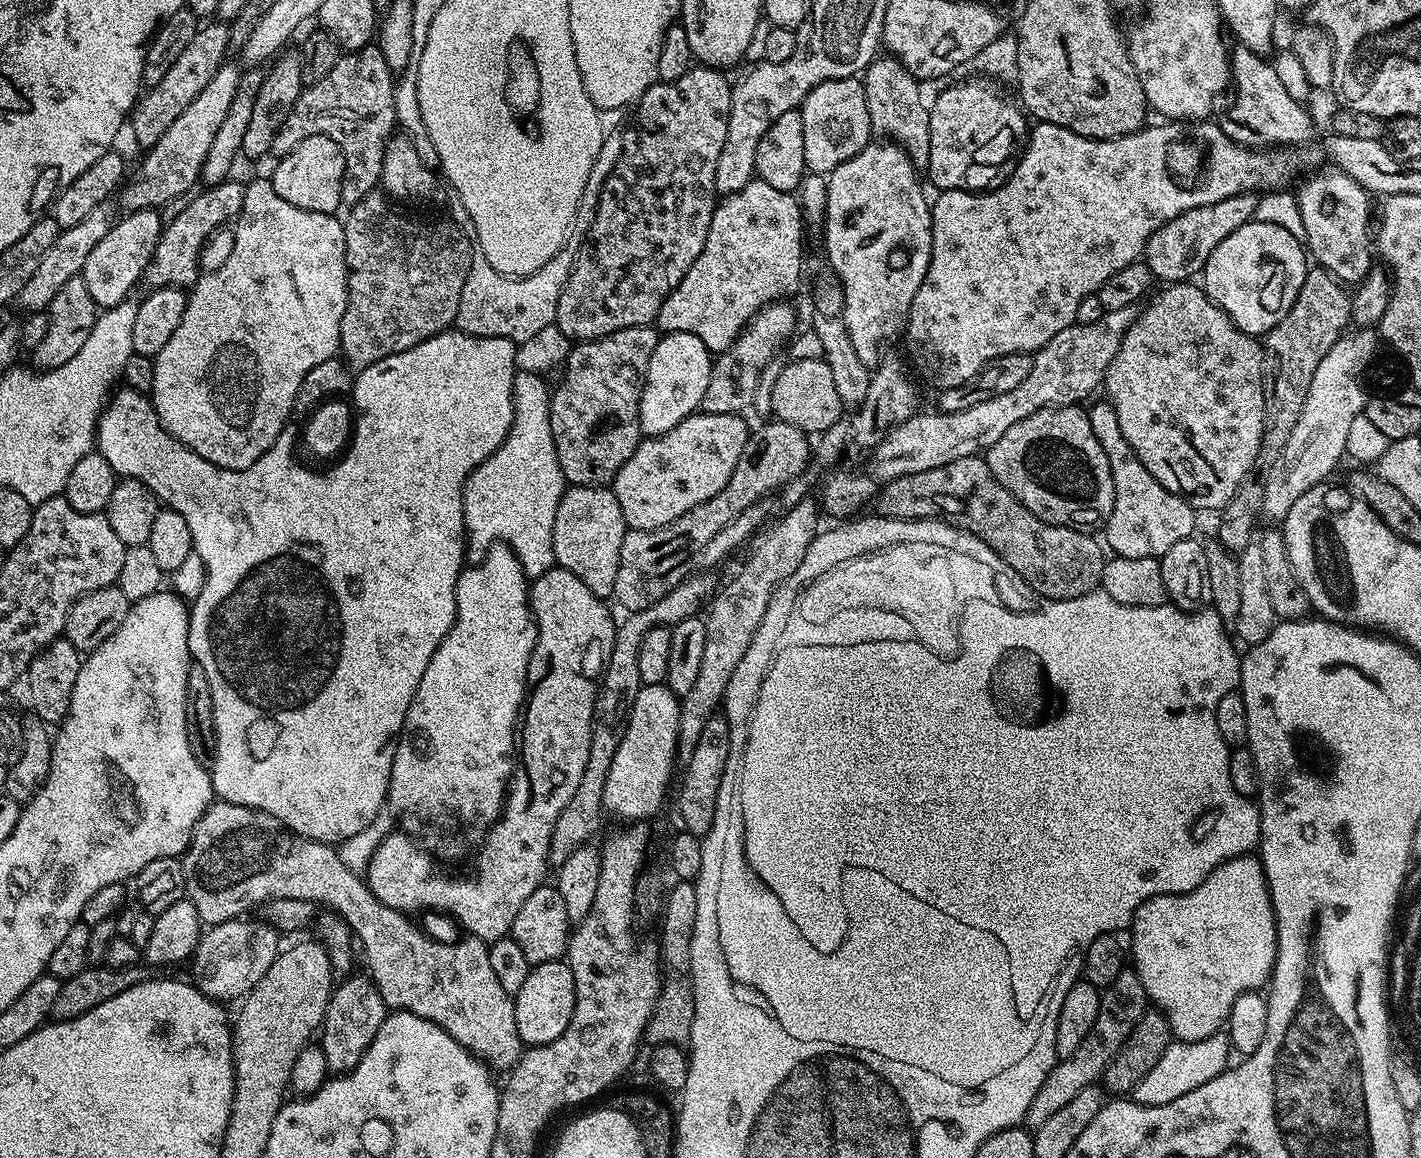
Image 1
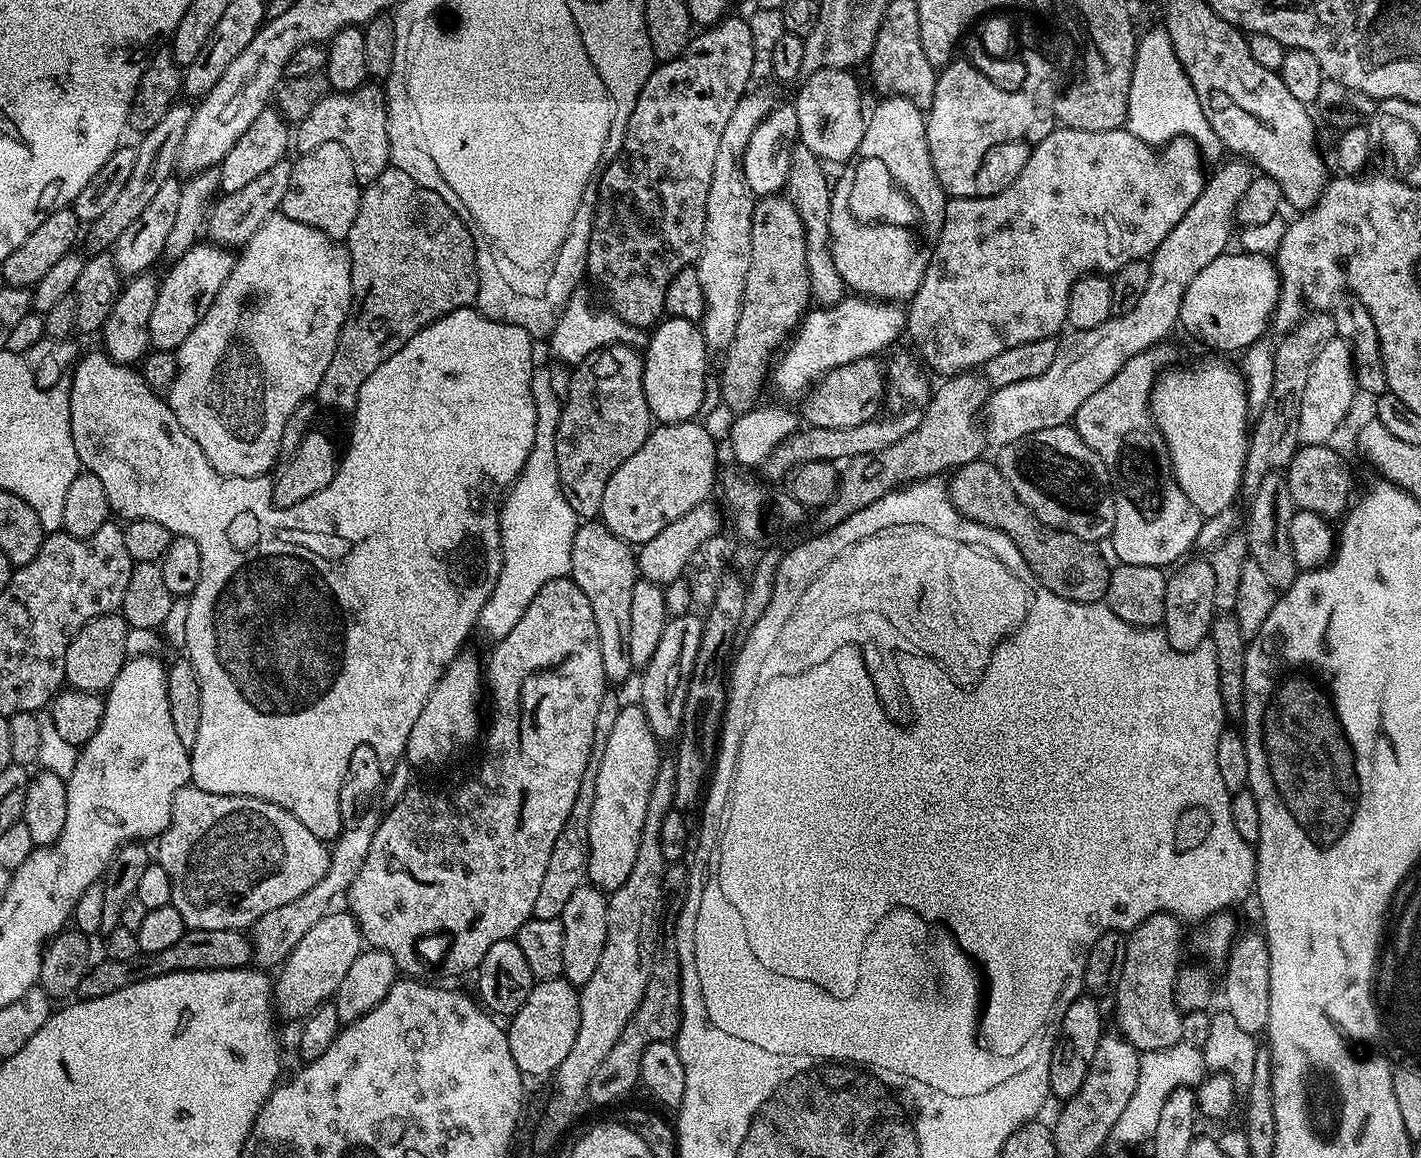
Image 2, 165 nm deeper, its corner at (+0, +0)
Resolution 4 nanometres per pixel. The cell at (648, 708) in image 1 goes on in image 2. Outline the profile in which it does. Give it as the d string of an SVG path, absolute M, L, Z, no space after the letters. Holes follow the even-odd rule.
M625 703L610 729L610 738L606 738L606 751L594 786L594 806L590 810L586 880L605 894L618 890L634 867L642 826L646 822L646 805L650 803L650 790L654 790L654 778L660 769L660 748L661 741L650 730L650 722L646 722L639 703Z

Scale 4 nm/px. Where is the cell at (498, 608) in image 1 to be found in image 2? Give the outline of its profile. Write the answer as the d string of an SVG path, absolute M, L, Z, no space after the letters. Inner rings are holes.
M461 654L456 657L456 660L452 663L449 668L444 670L442 678L438 682L438 686L434 690L434 694L430 694L430 698L426 698L426 706L422 706L422 714L418 714L418 722L414 722L414 730L410 730L410 738L408 739L408 750L406 753L407 760L413 764L417 769L424 768L427 764L440 764L443 762L447 756L452 756L455 752L460 752L463 750L467 744L477 743L478 737L482 732L482 720L480 724L480 688L482 692L482 664L475 660L472 656L467 656L467 654Z

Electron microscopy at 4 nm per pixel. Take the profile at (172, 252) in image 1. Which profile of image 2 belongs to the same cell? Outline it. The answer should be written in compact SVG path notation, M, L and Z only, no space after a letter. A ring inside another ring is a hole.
M285 158L274 162L266 174L258 174L254 182L242 186L242 190L223 193L220 201L211 205L206 216L206 236L211 243L223 246L228 250L239 249L250 237L270 218L280 207L282 198L286 194L286 186L290 184L293 161Z

